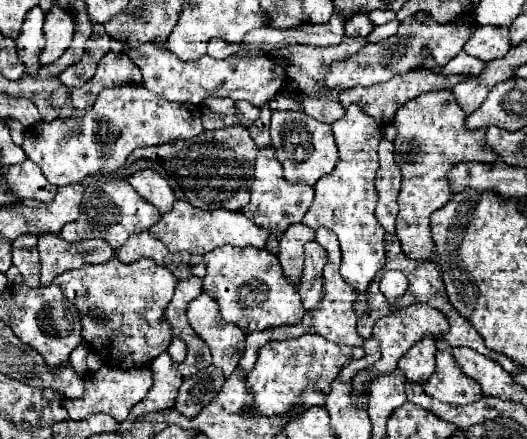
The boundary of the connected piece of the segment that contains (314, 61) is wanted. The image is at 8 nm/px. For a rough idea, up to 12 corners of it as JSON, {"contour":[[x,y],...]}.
{"contour":[[366,39],[332,47],[294,45],[268,57],[310,97],[332,61],[350,57]]}

